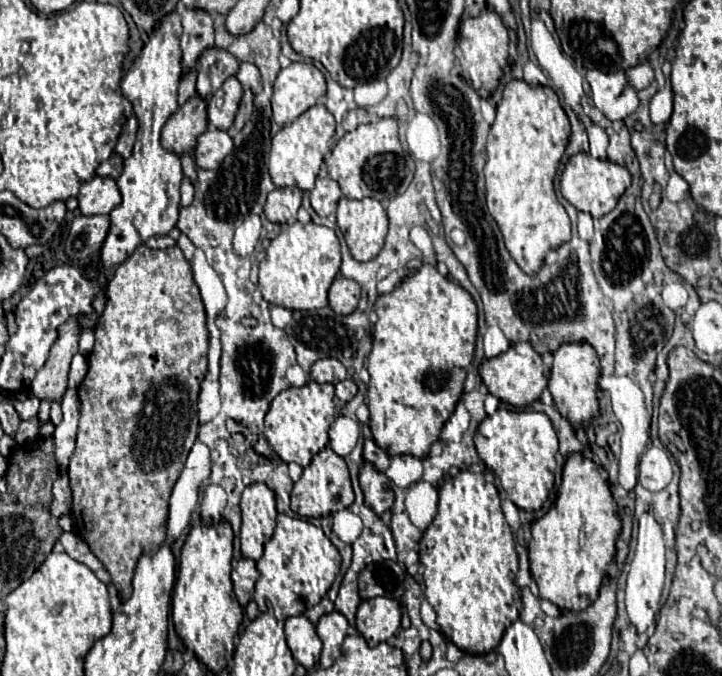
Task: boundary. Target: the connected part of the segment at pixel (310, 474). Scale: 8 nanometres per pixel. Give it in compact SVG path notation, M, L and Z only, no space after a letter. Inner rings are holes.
M331 447L321 449L311 459L311 463L303 469L301 479L293 485L293 491L291 491L291 509L297 515L319 519L319 517L333 515L337 509L345 509L351 503L353 503L353 489L351 489L351 479L349 479L349 469L347 469L345 459L339 457L337 453L333 453ZM333 495L339 495L341 497L341 503L339 505L335 505L331 501Z

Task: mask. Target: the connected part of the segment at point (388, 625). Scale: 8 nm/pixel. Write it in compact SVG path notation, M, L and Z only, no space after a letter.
M377 597L361 601L357 609L357 629L371 647L387 641L401 625L401 605L397 599Z

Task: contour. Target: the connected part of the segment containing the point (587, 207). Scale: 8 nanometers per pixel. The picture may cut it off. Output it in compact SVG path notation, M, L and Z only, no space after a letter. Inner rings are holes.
M577 153L569 159L565 165L565 171L561 175L561 195L577 209L589 213L593 219L599 219L601 215L607 215L617 205L617 199L625 193L625 189L631 183L631 175L625 167L595 159L587 153Z

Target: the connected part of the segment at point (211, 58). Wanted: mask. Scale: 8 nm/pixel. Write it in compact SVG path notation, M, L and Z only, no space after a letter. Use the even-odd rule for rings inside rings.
M217 47L205 49L199 57L199 67L197 67L199 95L211 97L213 91L217 91L227 77L237 73L237 69L239 69L239 63L231 53Z

